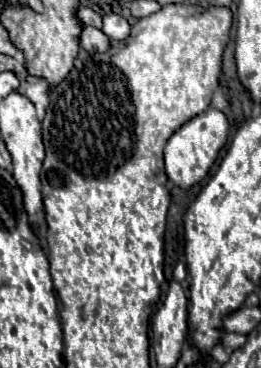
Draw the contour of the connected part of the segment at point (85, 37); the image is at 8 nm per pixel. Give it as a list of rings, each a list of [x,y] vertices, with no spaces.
[[[83,27],[79,45],[89,53],[105,53],[109,49],[109,37],[97,27]]]

